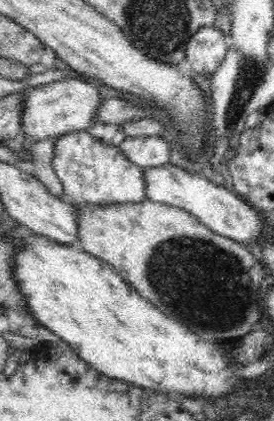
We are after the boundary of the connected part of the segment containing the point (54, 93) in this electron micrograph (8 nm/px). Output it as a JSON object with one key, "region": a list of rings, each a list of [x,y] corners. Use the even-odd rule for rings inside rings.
{"region":[[[71,75],[61,76],[54,82],[26,87],[23,92],[23,109],[21,114],[22,126],[28,142],[35,143],[49,139],[60,138],[70,132],[78,132],[91,127],[94,117],[101,107],[102,99],[98,92],[97,83],[88,78]]]}

